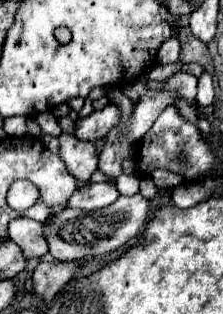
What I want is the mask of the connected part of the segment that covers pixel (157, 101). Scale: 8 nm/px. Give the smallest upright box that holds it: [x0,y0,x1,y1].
[124,81,198,141]

